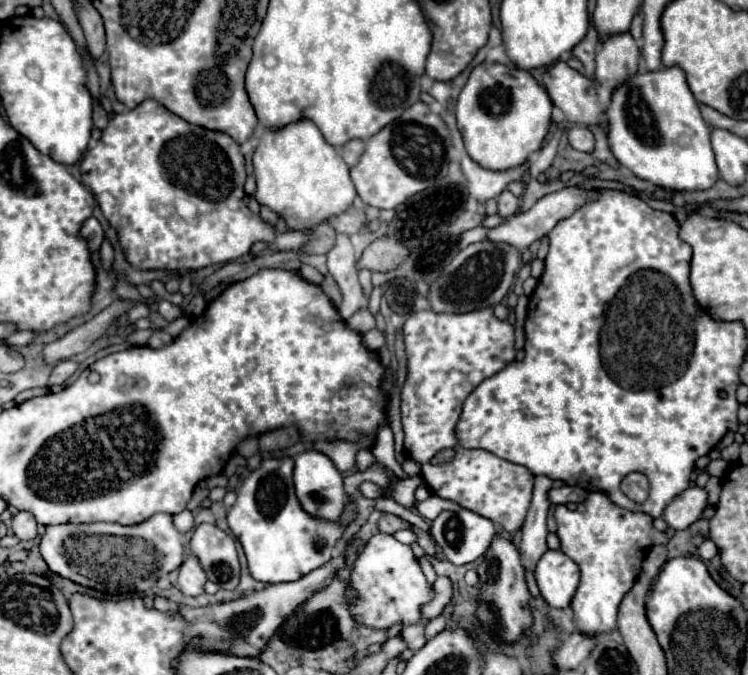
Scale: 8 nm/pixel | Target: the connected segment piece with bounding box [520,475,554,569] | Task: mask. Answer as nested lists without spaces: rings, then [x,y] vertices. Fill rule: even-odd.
[[[536,477],[534,483],[534,495],[532,495],[532,505],[528,509],[526,521],[522,525],[522,543],[520,543],[520,555],[522,555],[522,563],[528,569],[534,569],[536,561],[540,559],[540,555],[544,555],[546,547],[546,517],[548,517],[548,509],[550,509],[550,501],[548,501],[548,491],[552,489],[552,479],[548,477]]]

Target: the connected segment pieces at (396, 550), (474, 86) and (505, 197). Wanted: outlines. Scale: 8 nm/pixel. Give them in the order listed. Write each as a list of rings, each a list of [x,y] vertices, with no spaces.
[[[376,533],[358,553],[344,595],[348,599],[350,615],[360,625],[390,629],[396,623],[416,625],[422,619],[422,607],[434,599],[434,589],[428,585],[410,545],[396,541],[392,535]]]
[[[480,63],[478,67],[474,67],[456,103],[456,119],[468,155],[472,155],[472,159],[476,159],[476,163],[480,163],[482,167],[494,171],[518,167],[526,161],[530,153],[540,149],[540,143],[550,127],[550,113],[552,113],[552,101],[548,93],[542,89],[542,85],[528,71],[502,63]]]
[[[504,189],[500,195],[498,195],[498,215],[500,217],[510,217],[514,215],[518,209],[518,197],[514,197],[508,189]]]

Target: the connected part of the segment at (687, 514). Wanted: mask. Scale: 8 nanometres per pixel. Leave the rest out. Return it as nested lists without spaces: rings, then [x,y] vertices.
[[[688,487],[684,493],[680,493],[666,509],[664,509],[664,521],[674,529],[686,529],[694,521],[698,521],[708,507],[708,491],[704,487]]]

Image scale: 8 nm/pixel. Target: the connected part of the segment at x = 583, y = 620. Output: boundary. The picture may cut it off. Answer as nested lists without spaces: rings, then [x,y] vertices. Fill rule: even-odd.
[[[592,491],[586,499],[586,511],[572,511],[566,505],[556,507],[560,551],[580,567],[580,585],[572,599],[574,621],[580,631],[612,631],[616,613],[624,595],[636,583],[646,551],[652,545],[668,543],[668,535],[654,529],[652,517],[640,511],[618,507],[602,491]]]

